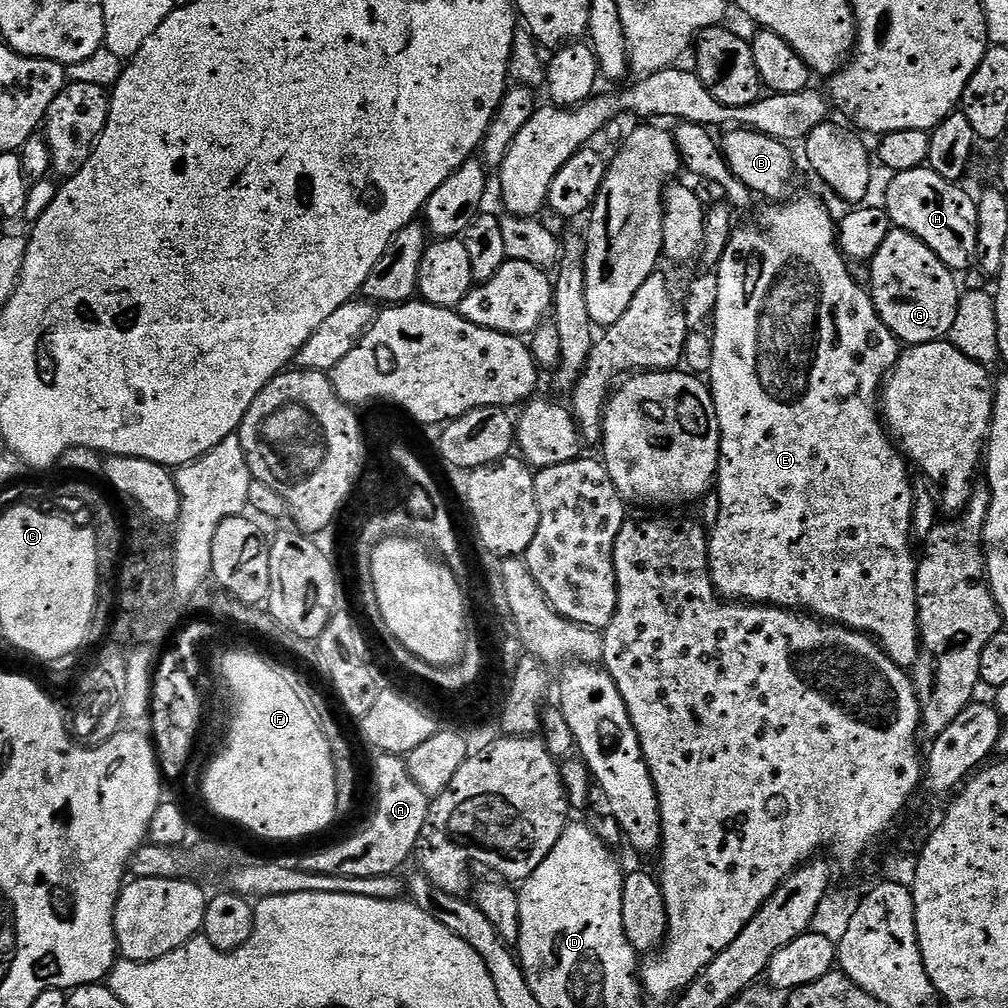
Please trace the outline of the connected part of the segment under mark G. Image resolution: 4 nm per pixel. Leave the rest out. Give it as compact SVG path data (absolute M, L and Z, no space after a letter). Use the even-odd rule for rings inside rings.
M893 230L878 254L870 261L870 295L882 322L905 345L929 344L943 340L954 326L962 288L956 285L954 272L912 233Z

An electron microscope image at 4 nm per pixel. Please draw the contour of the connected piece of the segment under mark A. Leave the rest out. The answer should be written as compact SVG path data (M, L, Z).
M381 752L372 764L372 780L376 783L376 813L372 821L361 830L357 836L344 840L341 844L332 844L321 852L308 852L298 861L302 871L320 875L344 875L346 878L374 878L375 876L390 876L399 873L400 867L407 860L413 859L416 843L422 834L422 826L426 826L430 797L418 787L418 782L410 778L410 770L405 757L395 756L389 752Z

